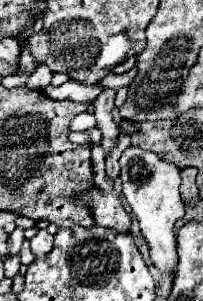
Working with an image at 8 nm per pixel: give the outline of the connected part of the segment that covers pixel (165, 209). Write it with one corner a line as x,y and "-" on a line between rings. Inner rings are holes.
129,147
121,155
121,181
123,181
123,197
131,207
133,215
141,225
141,233
151,249
151,259
157,269
175,273
177,265
177,241
175,241
175,221
185,215
185,205
179,195
181,185
181,169
177,165
169,165
161,161
157,153
143,151
139,147

